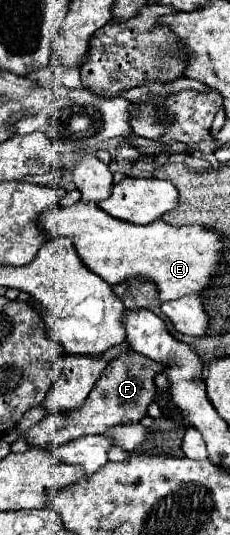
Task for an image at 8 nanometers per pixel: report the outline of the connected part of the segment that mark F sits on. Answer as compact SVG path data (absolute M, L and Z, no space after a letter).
M127 351L117 359L109 361L103 369L103 375L97 379L91 395L85 399L79 411L71 411L71 415L51 415L47 413L37 425L33 425L25 433L25 441L29 447L55 447L69 443L71 439L79 439L93 433L105 433L115 425L139 423L147 415L147 407L155 397L155 383L153 377L163 371L161 363L147 359L135 351Z

